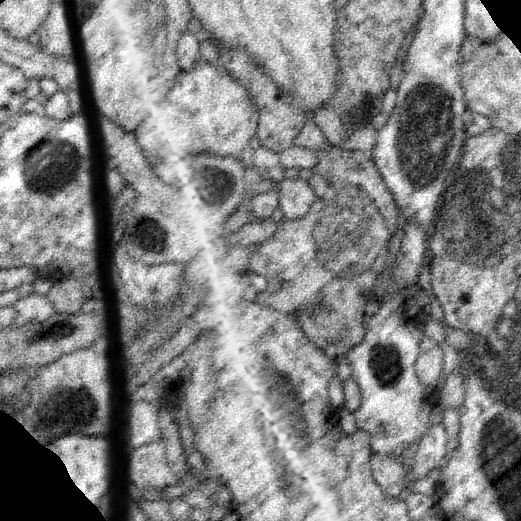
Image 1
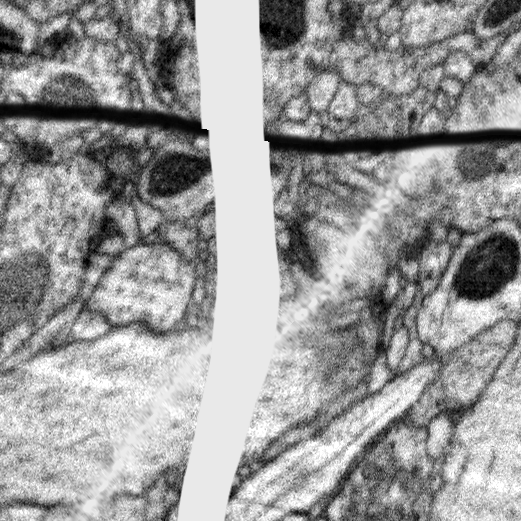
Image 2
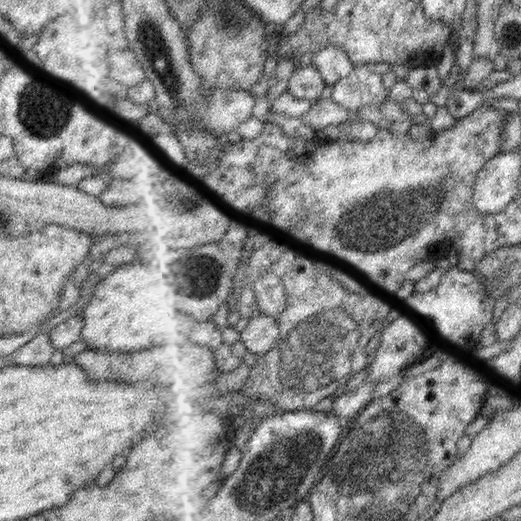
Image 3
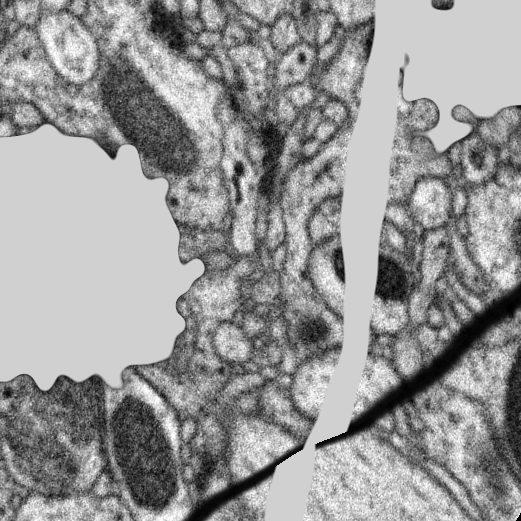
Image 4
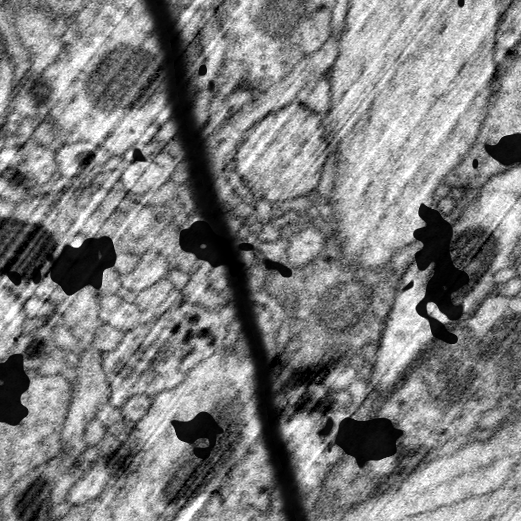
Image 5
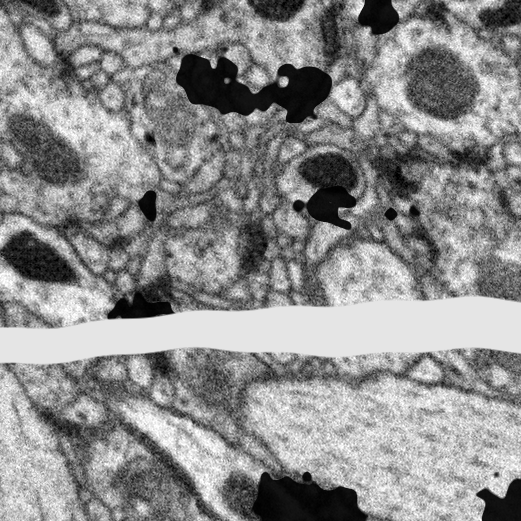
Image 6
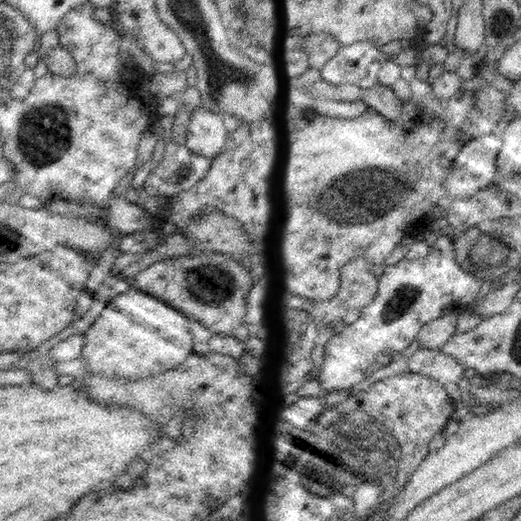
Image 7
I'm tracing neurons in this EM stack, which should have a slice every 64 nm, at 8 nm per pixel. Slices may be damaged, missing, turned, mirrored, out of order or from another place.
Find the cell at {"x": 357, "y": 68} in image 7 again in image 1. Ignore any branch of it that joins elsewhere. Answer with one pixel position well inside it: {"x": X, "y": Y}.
{"x": 147, "y": 469}

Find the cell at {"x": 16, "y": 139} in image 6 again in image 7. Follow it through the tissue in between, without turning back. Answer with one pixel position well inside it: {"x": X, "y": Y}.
{"x": 327, "y": 191}

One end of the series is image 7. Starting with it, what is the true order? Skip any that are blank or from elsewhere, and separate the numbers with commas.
7, 3, 1, 4, 5, 6, 2

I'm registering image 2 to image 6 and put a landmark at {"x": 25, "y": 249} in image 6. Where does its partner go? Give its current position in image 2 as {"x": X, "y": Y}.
{"x": 493, "y": 262}

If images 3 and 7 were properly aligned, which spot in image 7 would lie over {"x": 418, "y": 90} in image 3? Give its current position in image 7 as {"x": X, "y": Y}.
{"x": 407, "y": 70}

